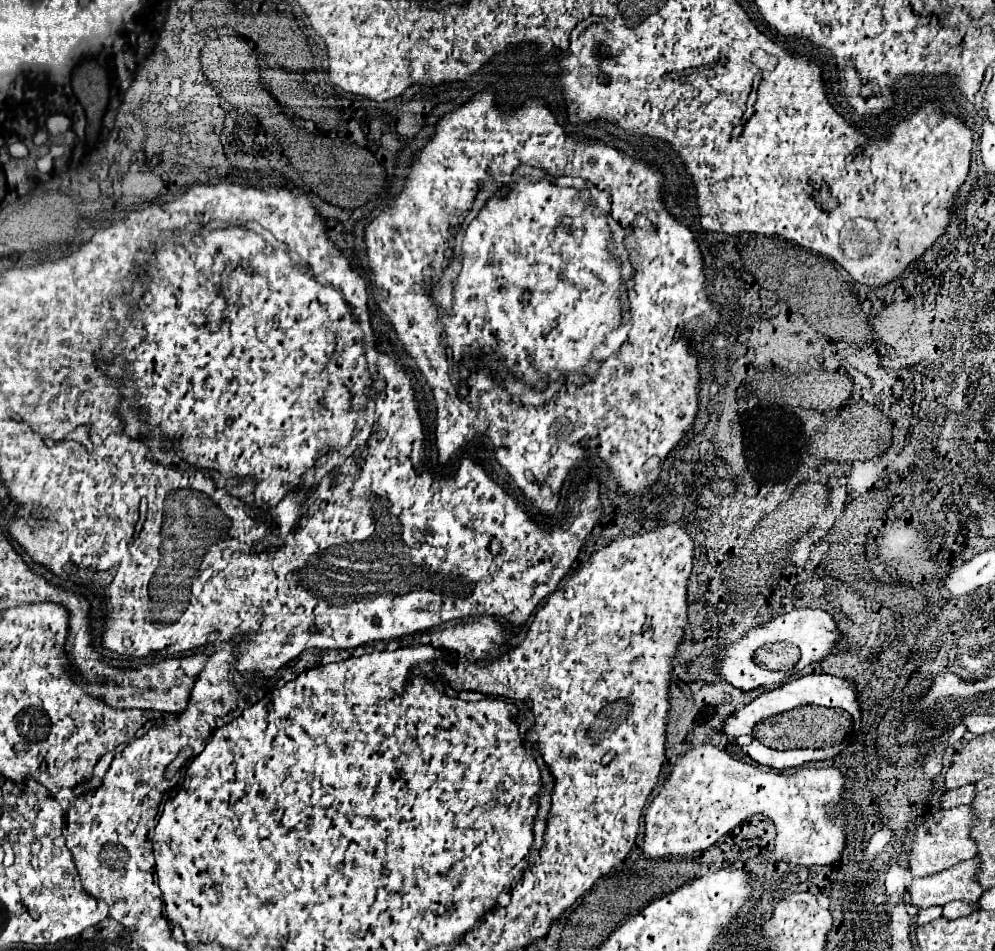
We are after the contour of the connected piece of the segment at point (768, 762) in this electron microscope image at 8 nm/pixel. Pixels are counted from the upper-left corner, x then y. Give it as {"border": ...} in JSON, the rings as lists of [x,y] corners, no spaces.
{"border":[[[752,742],[742,746],[742,750],[758,764],[762,766],[770,766],[776,770],[786,770],[788,768],[799,767],[804,763],[812,760],[833,759],[836,755],[834,748],[818,748],[818,750],[772,750],[768,746],[762,746],[760,742]]]}

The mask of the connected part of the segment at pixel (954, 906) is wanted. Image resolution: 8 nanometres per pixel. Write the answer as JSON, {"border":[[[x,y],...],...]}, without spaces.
{"border":[[[950,902],[950,904],[944,904],[942,908],[944,908],[944,914],[942,914],[942,916],[954,920],[978,910],[979,906],[976,906],[976,904],[974,904],[974,906],[972,906],[972,904],[964,904],[964,902]]]}

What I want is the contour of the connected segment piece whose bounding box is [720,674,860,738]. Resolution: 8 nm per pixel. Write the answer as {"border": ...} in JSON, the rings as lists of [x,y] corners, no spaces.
{"border":[[[810,674],[810,676],[802,676],[802,678],[796,678],[796,680],[790,680],[774,690],[768,690],[764,694],[760,694],[758,698],[754,698],[750,704],[742,706],[740,710],[732,712],[730,716],[726,716],[720,732],[722,734],[728,734],[732,738],[738,738],[742,734],[752,734],[752,728],[754,724],[770,718],[770,716],[776,716],[780,712],[786,712],[786,710],[792,710],[796,706],[802,706],[802,704],[816,704],[816,706],[830,706],[830,708],[840,708],[840,710],[846,710],[848,714],[852,714],[854,718],[860,718],[860,706],[858,706],[858,692],[854,688],[852,682],[848,680],[842,680],[842,678],[836,678],[836,676],[828,676],[828,674]]]}

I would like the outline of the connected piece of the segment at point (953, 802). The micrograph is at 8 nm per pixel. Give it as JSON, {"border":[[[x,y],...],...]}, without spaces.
{"border":[[[972,784],[962,786],[962,788],[956,788],[956,790],[948,790],[948,792],[940,798],[938,806],[946,810],[946,808],[954,808],[954,806],[970,804],[970,802],[972,802],[972,798],[974,798],[972,794],[974,794],[974,786],[972,786]]]}

